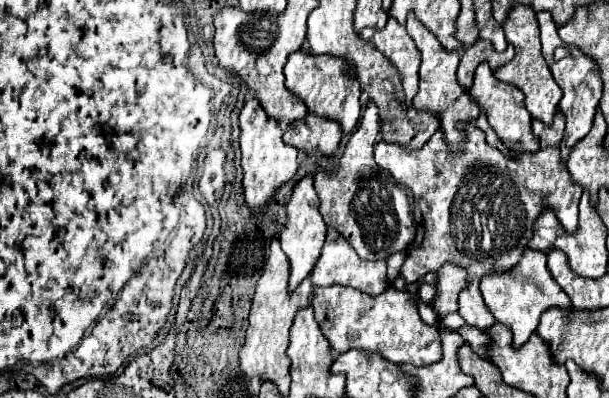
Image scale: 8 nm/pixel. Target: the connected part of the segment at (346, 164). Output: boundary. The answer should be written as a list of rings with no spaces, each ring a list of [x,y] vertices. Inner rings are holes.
[[[369,100],[363,116],[359,118],[357,128],[349,136],[345,152],[339,160],[339,166],[333,172],[317,168],[317,174],[315,174],[315,190],[321,198],[319,212],[325,224],[335,228],[339,234],[343,234],[343,238],[347,238],[347,242],[353,246],[353,250],[359,254],[361,260],[387,260],[391,254],[405,250],[415,238],[415,226],[413,226],[413,214],[409,208],[407,190],[401,184],[393,182],[393,176],[387,170],[381,170],[377,162],[373,162],[373,146],[375,146],[377,134],[379,134],[379,110]]]

